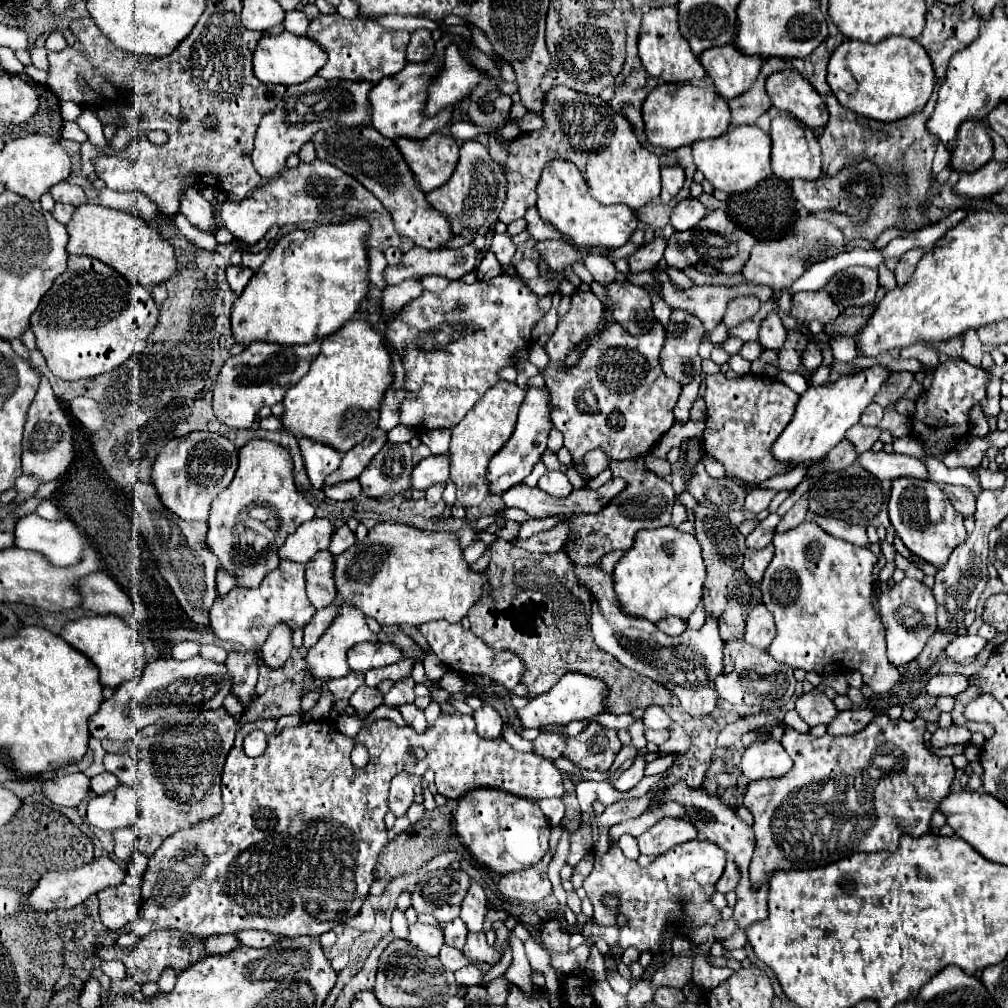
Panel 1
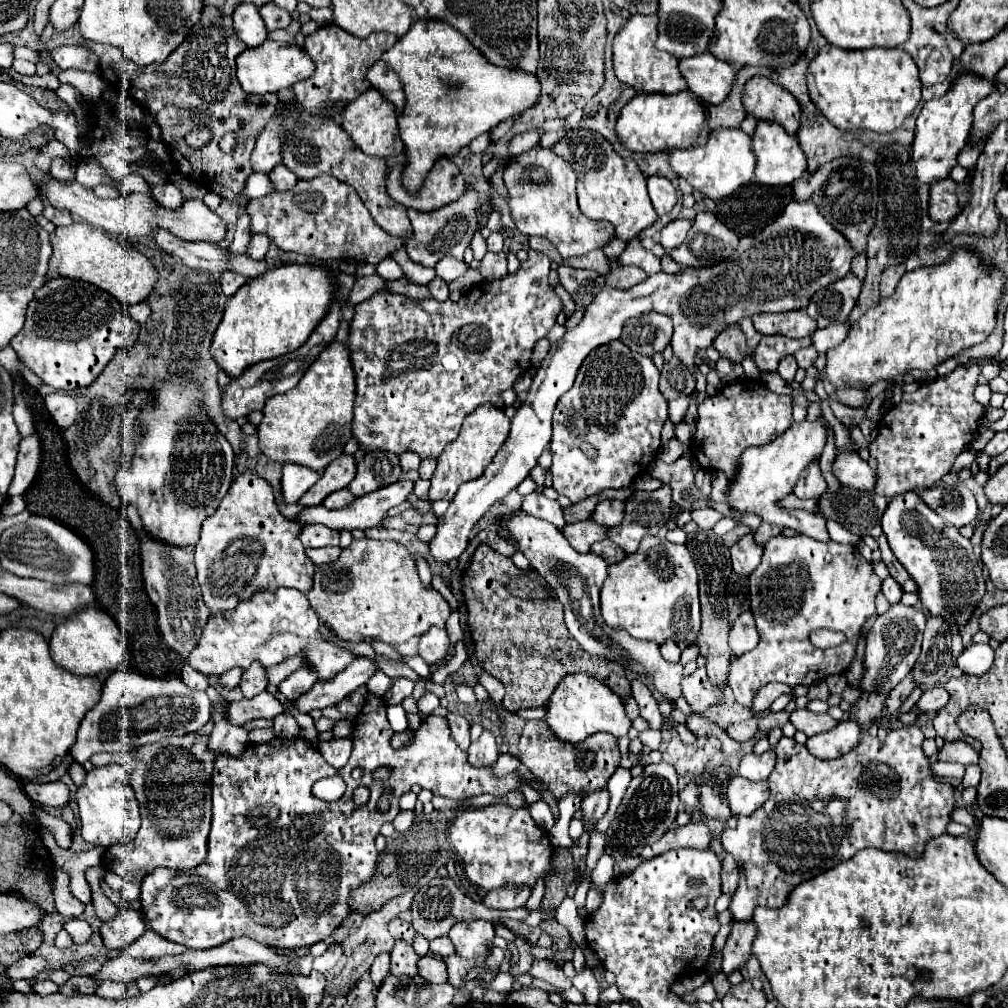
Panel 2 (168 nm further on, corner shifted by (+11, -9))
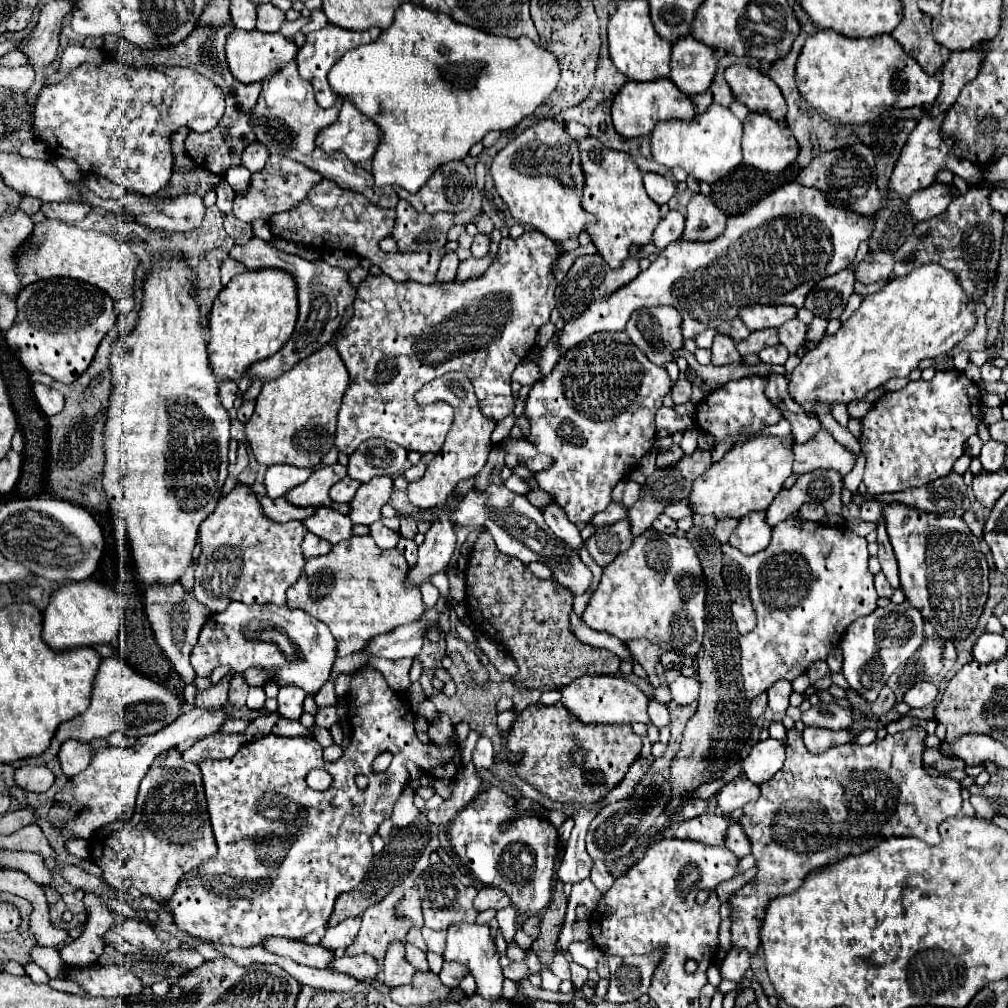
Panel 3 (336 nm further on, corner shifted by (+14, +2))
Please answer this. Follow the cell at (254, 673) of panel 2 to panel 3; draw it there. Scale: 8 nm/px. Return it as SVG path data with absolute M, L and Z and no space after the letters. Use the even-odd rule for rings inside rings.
M234 674L232 676L232 682L230 682L230 692L228 692L228 698L232 704L236 706L244 706L246 704L246 696L248 696L248 682L244 678L244 674Z

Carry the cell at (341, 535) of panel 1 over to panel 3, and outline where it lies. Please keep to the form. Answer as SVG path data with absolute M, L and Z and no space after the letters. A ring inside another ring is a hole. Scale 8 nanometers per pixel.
M306 534L304 536L304 542L302 542L302 552L304 552L304 558L314 558L314 556L324 556L328 554L332 548L330 542L324 542L322 538L314 536L314 534Z

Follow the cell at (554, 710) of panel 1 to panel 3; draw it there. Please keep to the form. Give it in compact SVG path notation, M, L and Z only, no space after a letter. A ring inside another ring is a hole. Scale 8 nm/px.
M584 674L564 686L562 690L562 704L564 708L582 724L630 724L630 722L644 722L648 724L650 718L646 714L648 698L622 676L602 676L602 674Z

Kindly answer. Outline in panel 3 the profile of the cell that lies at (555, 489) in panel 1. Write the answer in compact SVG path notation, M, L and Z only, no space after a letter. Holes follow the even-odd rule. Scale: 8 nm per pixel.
M550 502L550 506L544 506L544 508L542 508L542 516L544 516L548 528L550 528L560 540L564 540L570 548L576 550L576 548L582 546L582 538L580 538L578 528L566 518L564 510L562 510L558 504Z

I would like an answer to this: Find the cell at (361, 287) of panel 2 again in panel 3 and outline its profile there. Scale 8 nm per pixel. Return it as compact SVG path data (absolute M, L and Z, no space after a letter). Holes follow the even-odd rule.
M252 238L246 244L236 244L230 250L230 258L242 262L246 266L246 270L260 270L260 268L280 268L280 270L286 270L298 282L300 312L298 312L296 330L292 332L290 340L276 354L256 362L256 364L252 364L246 370L246 378L250 382L260 380L262 384L266 384L266 382L282 376L284 372L292 370L294 364L298 364L300 360L308 358L310 354L320 350L324 344L328 344L332 340L332 336L338 332L338 328L340 328L340 320L344 316L346 306L352 304L354 296L356 296L356 288L350 284L350 278L348 278L346 270L334 268L334 266L326 264L324 260L312 260L310 262L310 260L306 260L302 256L280 252L272 244L268 244L268 242L260 240L260 238Z

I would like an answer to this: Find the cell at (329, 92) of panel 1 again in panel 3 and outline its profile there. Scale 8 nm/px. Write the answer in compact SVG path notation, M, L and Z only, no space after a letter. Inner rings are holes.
M252 142L250 146L246 146L244 154L242 154L242 166L246 166L250 172L258 172L264 168L266 160L268 160L268 150L266 146L262 146L262 142Z

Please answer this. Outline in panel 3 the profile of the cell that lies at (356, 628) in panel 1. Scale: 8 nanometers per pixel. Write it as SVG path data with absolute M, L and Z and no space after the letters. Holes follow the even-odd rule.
M284 684L278 692L278 712L284 716L284 718L294 718L298 720L300 714L304 712L302 710L302 702L306 698L306 692L300 690L298 686L294 684Z

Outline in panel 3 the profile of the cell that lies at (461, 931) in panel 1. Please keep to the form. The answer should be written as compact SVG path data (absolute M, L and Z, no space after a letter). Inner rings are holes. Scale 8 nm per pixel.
M422 928L422 934L424 934L424 940L426 940L426 946L428 950L432 952L438 952L442 954L444 952L444 942L446 942L446 930L430 930L430 928Z

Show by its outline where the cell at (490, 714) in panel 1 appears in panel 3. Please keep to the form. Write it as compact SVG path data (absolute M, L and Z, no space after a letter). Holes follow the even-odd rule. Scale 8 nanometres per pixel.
M478 736L478 742L472 752L472 762L478 770L488 770L494 764L494 750L492 740L488 736Z

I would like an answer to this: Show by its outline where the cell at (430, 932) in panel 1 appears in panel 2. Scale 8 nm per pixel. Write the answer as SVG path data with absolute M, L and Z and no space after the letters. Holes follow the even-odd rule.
M397 941L391 949L391 969L389 975L393 977L415 977L417 975L417 961L419 955L411 945L405 941Z

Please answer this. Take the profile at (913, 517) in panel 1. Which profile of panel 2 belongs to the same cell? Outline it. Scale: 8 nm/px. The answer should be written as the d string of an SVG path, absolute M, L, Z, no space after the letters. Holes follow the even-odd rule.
M917 493L893 497L883 513L881 525L897 561L917 583L919 599L929 615L943 617L951 629L965 627L987 589L971 541L965 539L957 527L943 523L943 519L933 513Z

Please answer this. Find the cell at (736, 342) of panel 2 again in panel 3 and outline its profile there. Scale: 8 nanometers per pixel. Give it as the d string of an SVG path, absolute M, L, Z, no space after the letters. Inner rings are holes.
M716 334L714 344L712 344L712 364L722 366L722 364L742 364L742 356L736 350L734 340L728 334Z

